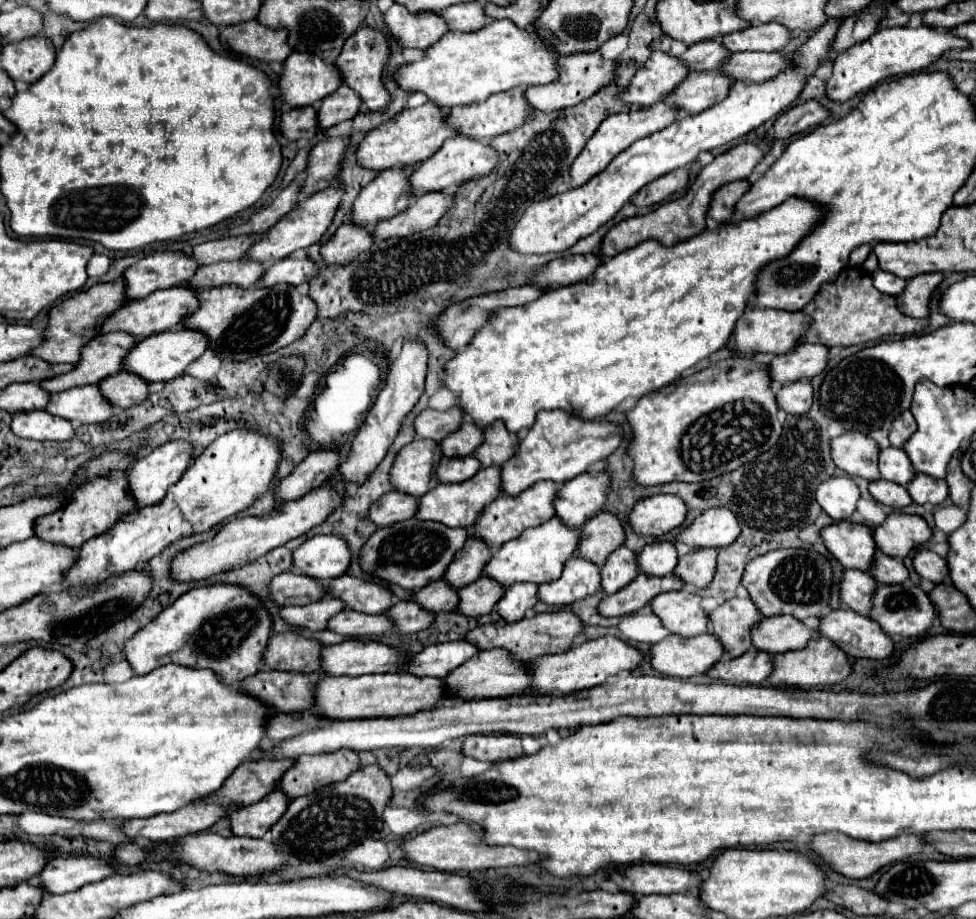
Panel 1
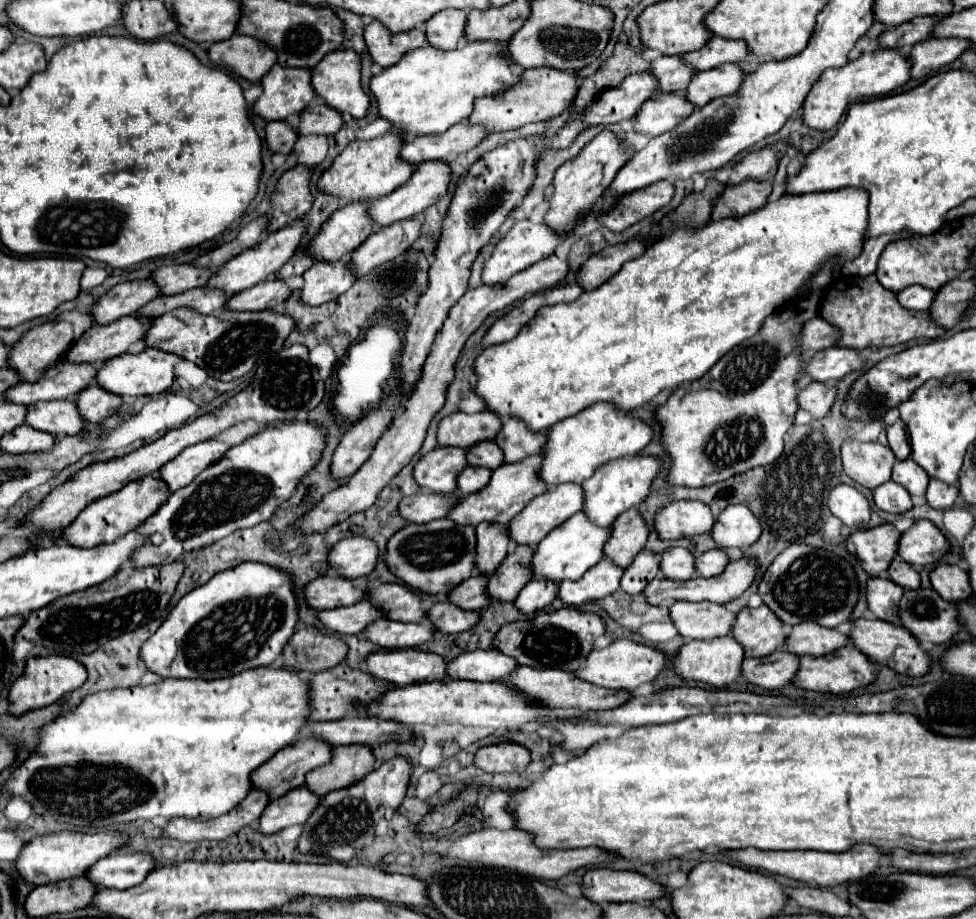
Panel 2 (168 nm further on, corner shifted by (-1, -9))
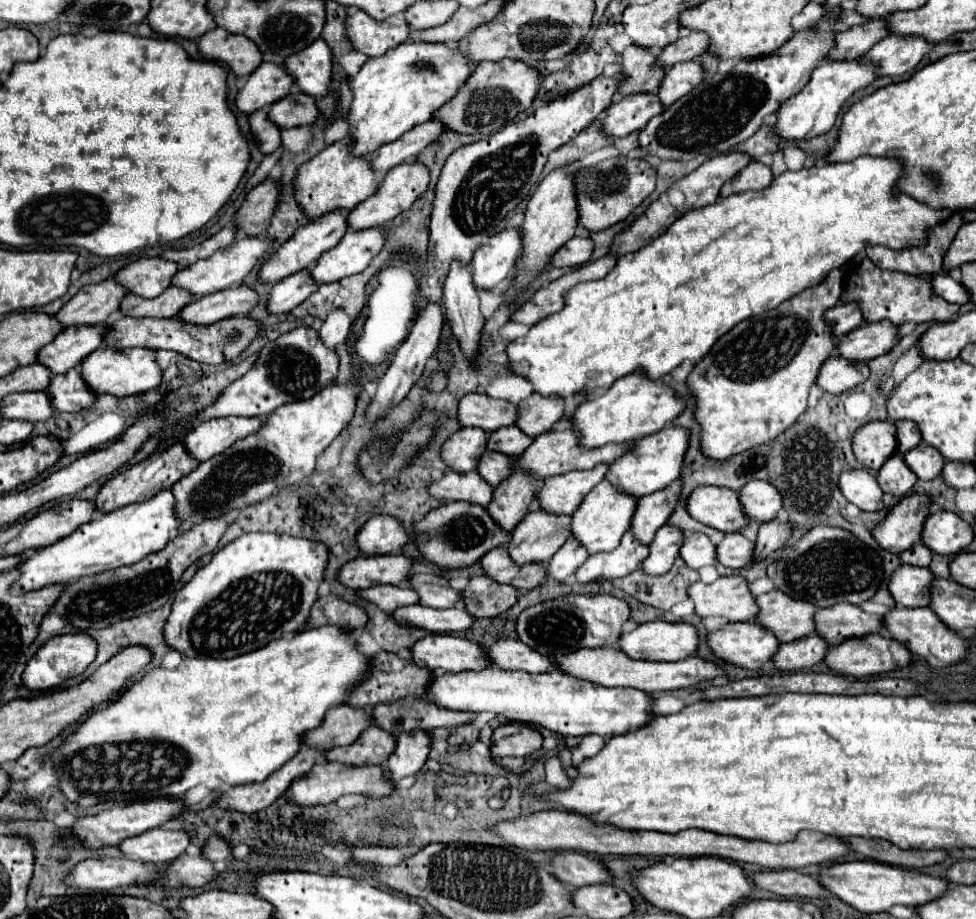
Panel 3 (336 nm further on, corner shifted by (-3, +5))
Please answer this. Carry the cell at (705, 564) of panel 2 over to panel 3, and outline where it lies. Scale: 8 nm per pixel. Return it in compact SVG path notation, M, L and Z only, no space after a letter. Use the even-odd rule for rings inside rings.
M738 532L726 534L726 538L718 544L718 562L734 570L750 566L754 562L754 542Z

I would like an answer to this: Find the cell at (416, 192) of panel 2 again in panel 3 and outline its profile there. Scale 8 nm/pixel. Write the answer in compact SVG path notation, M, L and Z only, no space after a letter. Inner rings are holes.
M412 162L412 164L400 164L396 166L394 170L390 170L382 184L378 186L376 194L372 194L370 198L366 198L366 202L360 202L354 210L348 212L348 228L350 230L366 230L366 228L376 228L376 226L382 226L382 224L388 224L390 220L394 220L400 212L408 210L412 206L414 200L418 200L426 188L428 188L428 182L430 182L430 172L426 170L426 166L422 166L420 162Z

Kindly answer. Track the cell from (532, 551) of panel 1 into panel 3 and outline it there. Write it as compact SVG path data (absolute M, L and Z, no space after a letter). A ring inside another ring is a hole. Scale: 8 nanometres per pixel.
M602 480L580 504L580 508L572 514L572 536L586 546L588 554L596 554L596 552L604 552L604 550L614 550L620 544L620 538L624 536L624 532L628 532L630 524L632 524L632 516L636 510L636 496L628 496L626 492L620 492L618 488L614 488L614 484L610 484L608 480Z

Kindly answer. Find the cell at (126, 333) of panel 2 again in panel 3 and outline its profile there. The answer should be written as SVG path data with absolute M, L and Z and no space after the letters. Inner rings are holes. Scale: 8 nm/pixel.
M106 324L66 328L50 344L40 348L36 362L50 368L52 374L64 374L98 350L104 344L104 336Z

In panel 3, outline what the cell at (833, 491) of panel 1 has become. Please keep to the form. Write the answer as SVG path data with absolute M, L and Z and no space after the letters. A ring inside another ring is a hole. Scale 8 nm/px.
M866 468L842 472L840 490L848 502L856 504L864 512L876 512L884 508L884 492L878 486L878 480Z

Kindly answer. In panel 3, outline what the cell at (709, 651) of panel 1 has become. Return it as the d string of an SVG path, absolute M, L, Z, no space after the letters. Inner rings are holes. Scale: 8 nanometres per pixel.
M734 622L708 634L708 646L714 654L736 666L758 670L778 650L778 638L758 622Z

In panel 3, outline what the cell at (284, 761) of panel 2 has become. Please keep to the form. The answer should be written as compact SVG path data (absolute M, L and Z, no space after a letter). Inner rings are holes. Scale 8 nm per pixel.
M348 704L334 706L328 710L324 724L318 730L310 730L304 738L306 746L334 748L348 746L358 740L358 736L372 724L372 712L368 708L354 708Z

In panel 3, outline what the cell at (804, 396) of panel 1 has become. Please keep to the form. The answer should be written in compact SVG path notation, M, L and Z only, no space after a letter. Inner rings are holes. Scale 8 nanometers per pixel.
M830 356L820 368L816 384L830 394L840 394L866 382L870 370L864 362L850 362L842 356Z

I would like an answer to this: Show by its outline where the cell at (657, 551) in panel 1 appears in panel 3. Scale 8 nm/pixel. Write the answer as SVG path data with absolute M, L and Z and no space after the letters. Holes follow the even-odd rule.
M694 532L686 536L680 556L694 570L702 566L712 566L716 562L716 544L712 544L706 534Z

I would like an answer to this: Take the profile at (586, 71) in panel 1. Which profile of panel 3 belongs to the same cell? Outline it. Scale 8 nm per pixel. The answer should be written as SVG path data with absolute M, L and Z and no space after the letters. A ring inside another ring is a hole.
M500 60L500 62L480 62L470 74L470 82L458 90L458 94L434 114L434 120L442 122L446 130L458 134L490 134L506 126L518 114L530 108L536 92L540 88L540 74L526 62L520 60Z

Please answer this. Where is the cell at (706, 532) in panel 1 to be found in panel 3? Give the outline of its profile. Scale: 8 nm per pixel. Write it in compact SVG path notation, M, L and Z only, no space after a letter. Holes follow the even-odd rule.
M766 480L748 482L738 496L744 512L758 524L776 518L782 510L782 492Z

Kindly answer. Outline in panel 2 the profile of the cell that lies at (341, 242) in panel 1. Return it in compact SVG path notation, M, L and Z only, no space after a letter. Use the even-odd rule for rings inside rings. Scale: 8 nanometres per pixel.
M316 260L312 268L304 272L302 300L310 306L320 306L324 302L342 296L354 282L356 276L348 260L338 260L338 262Z

